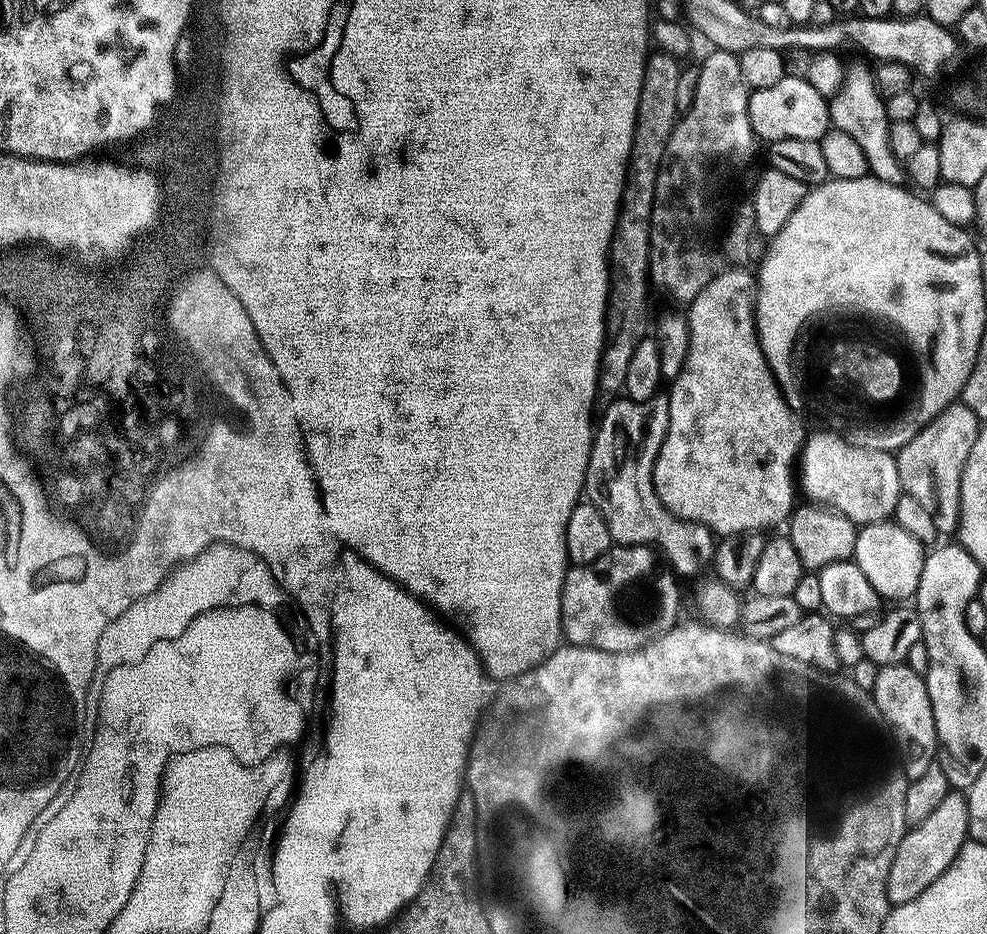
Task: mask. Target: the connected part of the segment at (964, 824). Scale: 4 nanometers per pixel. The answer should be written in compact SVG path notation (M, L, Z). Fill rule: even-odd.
M949 791L948 796L942 798L942 803L926 818L926 822L913 824L905 831L884 882L889 905L905 904L918 898L926 886L933 884L952 865L968 839L968 802L965 793Z

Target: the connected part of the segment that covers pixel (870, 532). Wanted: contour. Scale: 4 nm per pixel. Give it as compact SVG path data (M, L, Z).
M891 519L879 520L876 524L863 525L856 533L856 554L854 563L870 578L870 586L888 602L908 602L918 590L918 578L922 578L922 566L926 555L925 545L906 534L902 526Z

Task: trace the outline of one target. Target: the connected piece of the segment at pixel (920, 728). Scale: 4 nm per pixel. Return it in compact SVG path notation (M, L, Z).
M907 663L880 667L878 678L874 678L870 695L876 701L878 710L898 745L904 775L909 780L918 778L938 756L934 710L930 706L927 679L921 673L910 670Z

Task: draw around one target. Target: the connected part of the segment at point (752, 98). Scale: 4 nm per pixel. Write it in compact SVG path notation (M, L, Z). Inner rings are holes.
M785 74L782 82L774 82L774 86L753 88L748 93L748 113L753 137L764 139L764 142L781 140L782 138L806 138L821 140L828 133L830 117L828 100L803 75Z

